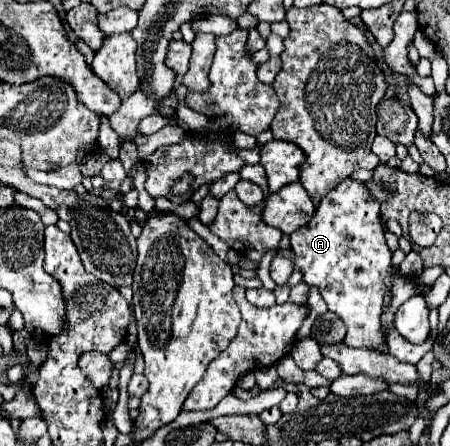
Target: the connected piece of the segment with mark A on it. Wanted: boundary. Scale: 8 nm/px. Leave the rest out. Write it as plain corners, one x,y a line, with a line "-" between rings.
346,179
332,189
322,199
312,221
290,235
290,247
296,255
294,265
304,273
304,281
320,287
328,309
346,323
348,333
344,343
388,353
380,315
384,293
392,287
398,269
390,263
392,251
384,239
380,203
368,199
364,183

